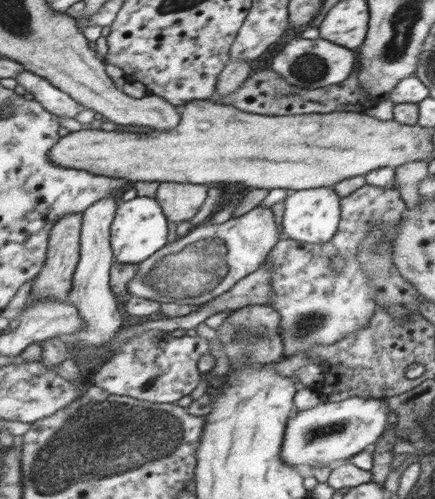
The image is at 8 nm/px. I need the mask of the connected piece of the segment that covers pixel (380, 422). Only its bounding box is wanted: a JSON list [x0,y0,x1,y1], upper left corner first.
[282,396,388,474]

